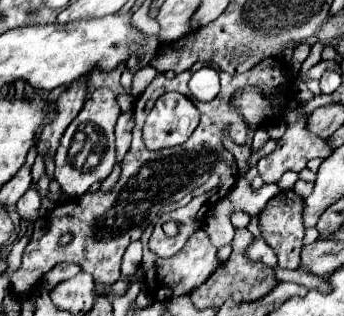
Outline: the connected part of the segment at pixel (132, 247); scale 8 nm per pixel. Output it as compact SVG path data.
M131 242L125 256L123 256L123 262L121 262L121 278L127 280L131 278L131 274L135 274L135 270L139 268L141 264L141 242Z

